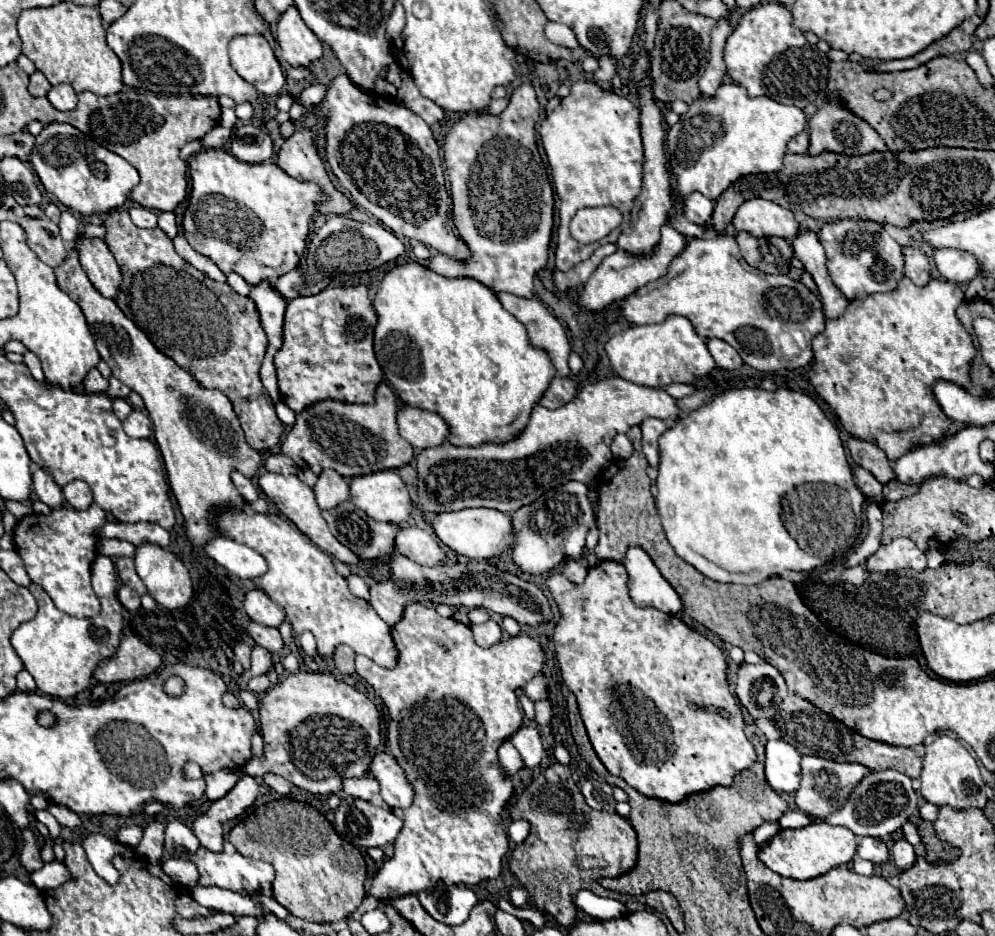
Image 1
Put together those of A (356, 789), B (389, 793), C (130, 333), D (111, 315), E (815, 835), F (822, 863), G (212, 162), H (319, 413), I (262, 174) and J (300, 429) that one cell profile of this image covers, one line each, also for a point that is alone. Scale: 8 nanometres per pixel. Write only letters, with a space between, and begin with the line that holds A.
A
B
C D
E F
G I
H J

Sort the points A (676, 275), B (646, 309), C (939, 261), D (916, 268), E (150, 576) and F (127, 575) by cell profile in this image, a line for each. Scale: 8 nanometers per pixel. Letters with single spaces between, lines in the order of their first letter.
A B
C
D
E
F

